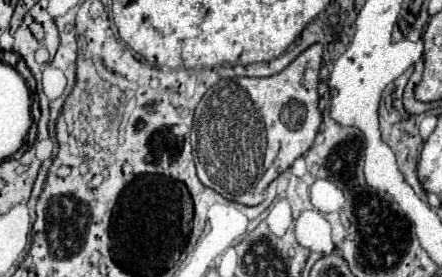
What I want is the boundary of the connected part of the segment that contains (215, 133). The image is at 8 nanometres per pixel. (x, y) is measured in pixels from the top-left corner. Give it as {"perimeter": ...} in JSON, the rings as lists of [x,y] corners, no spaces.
{"perimeter":[[[314,43],[276,75],[234,77],[212,85],[194,113],[192,149],[198,179],[230,201],[260,205],[266,187],[314,143],[322,123],[318,109],[320,65],[322,45]]]}

